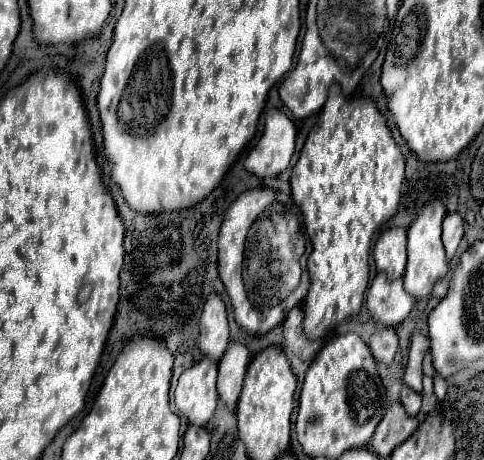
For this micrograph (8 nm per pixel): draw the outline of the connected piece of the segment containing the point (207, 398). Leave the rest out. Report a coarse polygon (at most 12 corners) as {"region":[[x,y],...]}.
{"region":[[202,357],[176,385],[174,405],[206,425],[218,405],[216,363]]}

